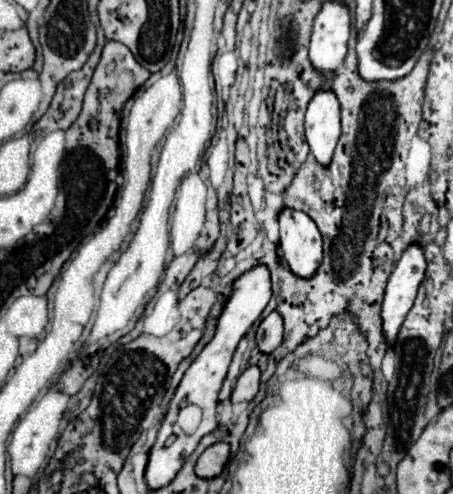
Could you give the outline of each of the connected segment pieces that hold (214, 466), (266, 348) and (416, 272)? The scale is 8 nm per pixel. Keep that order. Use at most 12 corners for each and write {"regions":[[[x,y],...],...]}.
{"regions":[[[229,444],[209,446],[197,460],[201,478],[215,478],[229,460]],[[273,310],[257,328],[261,352],[283,340],[283,318]],[[421,244],[403,250],[387,282],[381,318],[395,340],[425,278]]]}

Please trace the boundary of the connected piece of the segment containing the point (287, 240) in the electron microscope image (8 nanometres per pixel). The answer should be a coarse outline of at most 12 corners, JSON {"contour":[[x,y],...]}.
{"contour":[[299,210],[279,214],[289,268],[313,276],[323,254],[315,222]]}

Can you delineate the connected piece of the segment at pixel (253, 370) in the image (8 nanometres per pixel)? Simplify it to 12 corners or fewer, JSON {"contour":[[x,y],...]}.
{"contour":[[249,366],[233,388],[231,402],[251,402],[259,392],[259,368]]}

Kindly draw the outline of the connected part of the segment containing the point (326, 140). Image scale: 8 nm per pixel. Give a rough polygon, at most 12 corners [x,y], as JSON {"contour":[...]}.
{"contour":[[317,90],[305,116],[311,154],[329,164],[341,136],[333,90]]}

